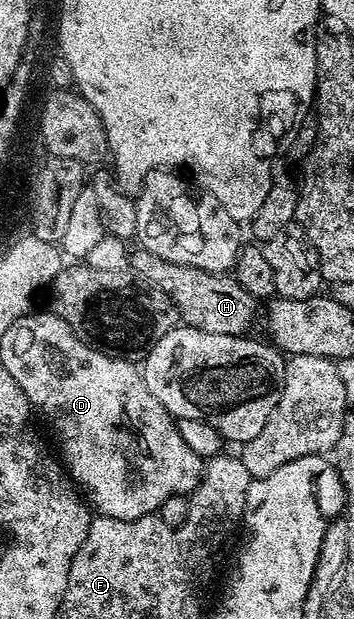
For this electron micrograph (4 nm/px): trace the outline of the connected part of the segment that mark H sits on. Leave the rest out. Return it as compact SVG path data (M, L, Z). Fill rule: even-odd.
M155 259L154 266L156 266L154 284L172 297L183 325L193 326L194 329L213 336L243 335L251 331L248 329L256 318L258 300L250 292L246 292L246 288L242 288L242 284L238 284L235 277L199 270L194 266L179 266L178 263L162 259Z

